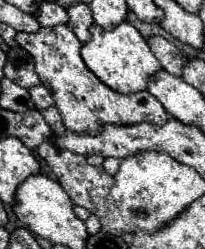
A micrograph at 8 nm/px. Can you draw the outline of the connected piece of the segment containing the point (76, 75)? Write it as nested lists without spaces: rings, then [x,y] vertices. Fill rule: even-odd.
[[[65,26],[55,28],[41,28],[35,34],[17,34],[17,42],[21,48],[25,48],[33,60],[37,76],[41,78],[41,84],[49,88],[49,92],[55,98],[55,106],[61,112],[61,118],[65,126],[75,134],[99,134],[105,124],[119,124],[119,126],[133,126],[141,122],[149,124],[165,124],[169,120],[167,110],[163,104],[151,96],[149,92],[137,92],[137,94],[119,94],[105,86],[83,62],[81,58],[81,42],[77,36]]]

